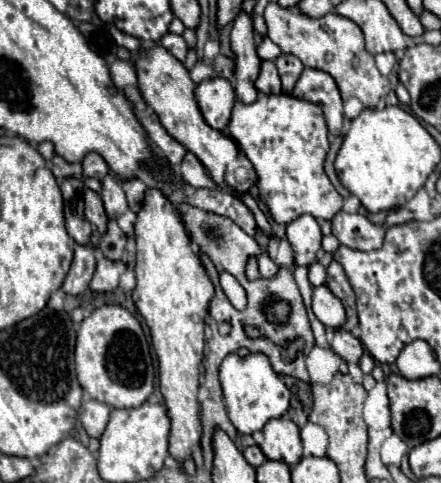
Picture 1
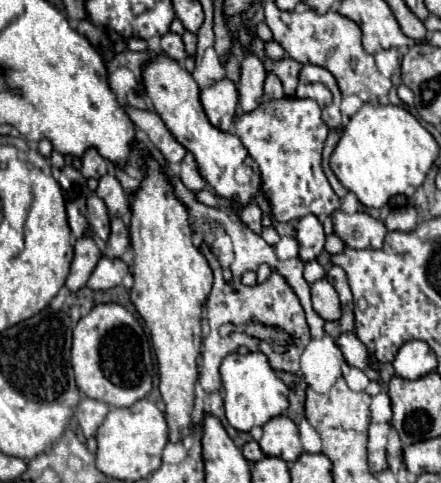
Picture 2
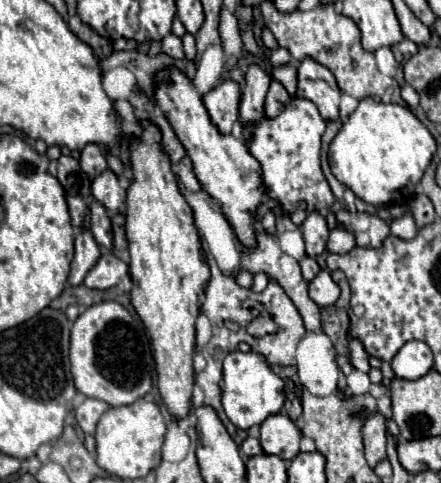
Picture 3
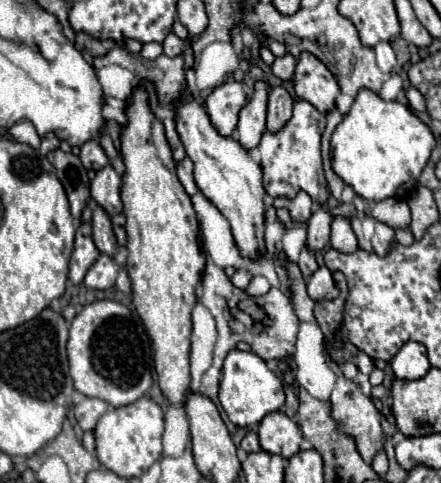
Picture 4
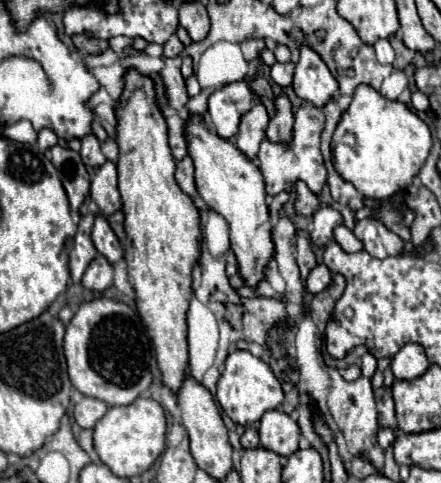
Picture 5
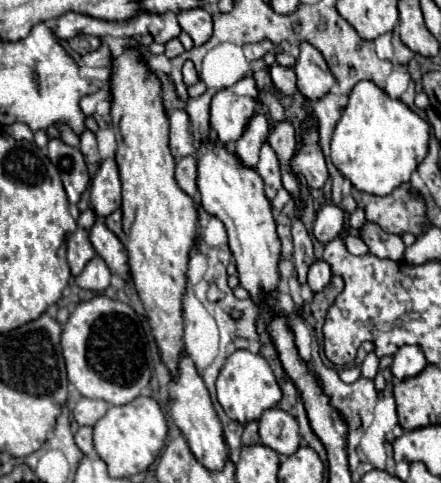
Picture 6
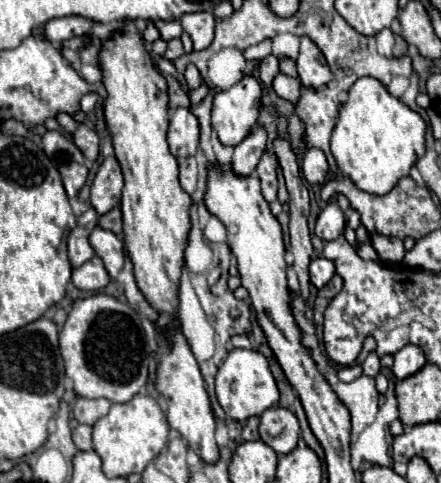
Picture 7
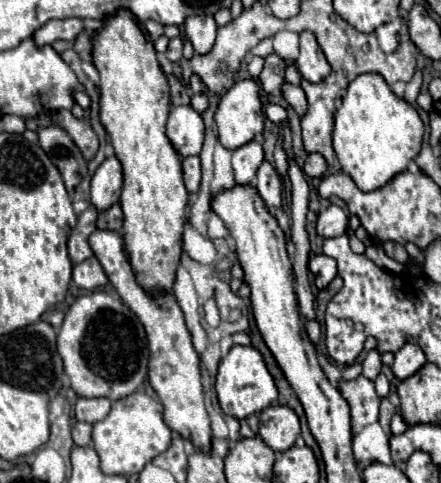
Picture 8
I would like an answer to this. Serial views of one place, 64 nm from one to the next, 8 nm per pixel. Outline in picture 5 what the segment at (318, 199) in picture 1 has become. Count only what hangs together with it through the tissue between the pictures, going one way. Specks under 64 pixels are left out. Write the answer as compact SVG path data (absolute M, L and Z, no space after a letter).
M300 106L294 114L294 128L292 138L288 142L270 142L268 138L262 140L258 160L260 170L266 182L266 194L276 196L278 192L292 192L298 180L306 182L308 188L318 196L326 184L326 168L320 154L320 134L324 130L324 114L316 106Z

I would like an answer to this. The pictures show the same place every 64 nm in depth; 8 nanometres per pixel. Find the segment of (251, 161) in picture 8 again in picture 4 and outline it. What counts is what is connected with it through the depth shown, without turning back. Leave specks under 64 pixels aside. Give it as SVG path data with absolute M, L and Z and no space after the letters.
M258 80L254 84L254 92L248 98L246 106L240 110L238 120L238 142L250 150L260 142L262 132L266 130L266 98L268 98L268 82Z

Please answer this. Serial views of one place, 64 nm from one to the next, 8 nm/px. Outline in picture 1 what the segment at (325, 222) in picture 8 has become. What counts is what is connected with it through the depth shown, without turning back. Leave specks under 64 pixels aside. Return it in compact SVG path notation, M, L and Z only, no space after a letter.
M298 216L286 226L286 240L294 250L296 266L310 266L316 260L316 252L320 250L322 232L314 216Z

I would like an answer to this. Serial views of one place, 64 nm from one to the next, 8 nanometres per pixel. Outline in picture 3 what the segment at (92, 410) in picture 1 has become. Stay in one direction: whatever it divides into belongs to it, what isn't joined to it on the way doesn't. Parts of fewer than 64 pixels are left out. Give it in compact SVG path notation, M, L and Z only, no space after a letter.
M86 398L86 400L76 408L76 420L78 420L78 426L84 430L84 434L94 434L100 416L102 416L108 408L110 408L110 406L108 406L106 402L96 400L96 398Z

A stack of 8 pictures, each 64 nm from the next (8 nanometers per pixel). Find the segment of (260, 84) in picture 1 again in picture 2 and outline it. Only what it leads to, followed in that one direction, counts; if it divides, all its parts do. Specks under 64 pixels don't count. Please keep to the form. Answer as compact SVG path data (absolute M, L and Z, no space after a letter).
M268 72L268 74L266 74L264 94L266 94L266 96L284 96L282 82L280 82L280 78L278 78L274 72Z

